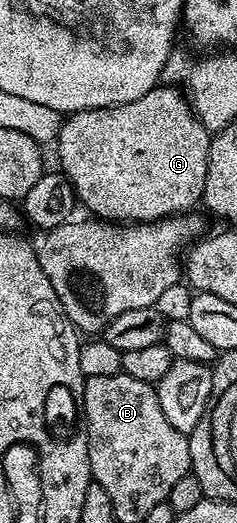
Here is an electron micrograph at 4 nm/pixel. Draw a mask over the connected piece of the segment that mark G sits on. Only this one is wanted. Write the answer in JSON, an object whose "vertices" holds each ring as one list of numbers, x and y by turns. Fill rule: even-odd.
{"vertices":[[157,85,137,101,77,111,64,118,57,138,58,166,73,185,76,200,82,206,84,203,92,216,120,225,152,223,154,219,194,212,202,204,211,136,178,86]]}

